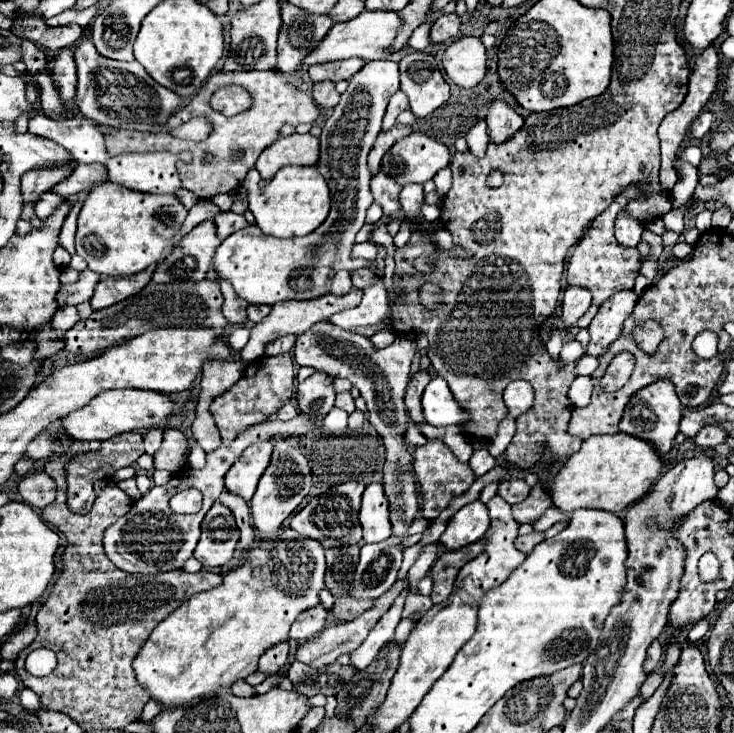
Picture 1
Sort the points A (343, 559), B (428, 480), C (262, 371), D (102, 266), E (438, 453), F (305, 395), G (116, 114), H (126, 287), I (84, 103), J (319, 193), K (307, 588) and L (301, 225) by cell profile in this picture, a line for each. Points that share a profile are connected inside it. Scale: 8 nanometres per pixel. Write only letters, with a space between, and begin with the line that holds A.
A
B E
C
D
F
G I
H
J L
K

